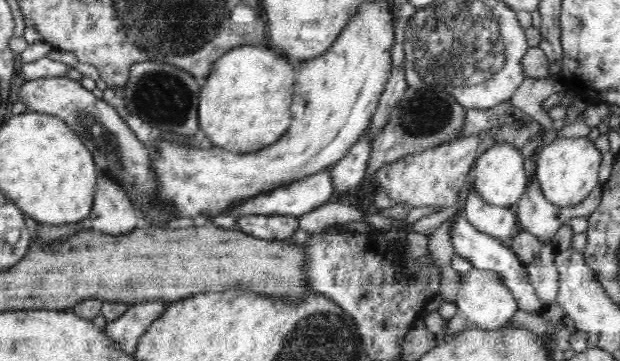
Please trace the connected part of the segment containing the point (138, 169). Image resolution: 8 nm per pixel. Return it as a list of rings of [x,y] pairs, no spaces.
[[[65,75],[56,77],[41,76],[40,79],[28,80],[22,84],[19,97],[20,101],[26,104],[27,112],[44,113],[64,121],[69,126],[69,129],[78,133],[80,141],[84,143],[88,151],[91,151],[95,158],[96,173],[107,173],[107,175],[115,177],[116,180],[120,181],[120,184],[123,184],[124,188],[138,186],[138,189],[132,189],[129,200],[132,202],[132,198],[138,198],[138,202],[147,204],[145,203],[147,199],[141,201],[141,193],[153,187],[152,180],[150,180],[152,172],[149,168],[148,149],[137,139],[136,135],[124,122],[124,119],[118,115],[114,107],[110,107],[106,101],[94,96],[92,91],[89,91],[80,84],[80,81],[72,80]]]

